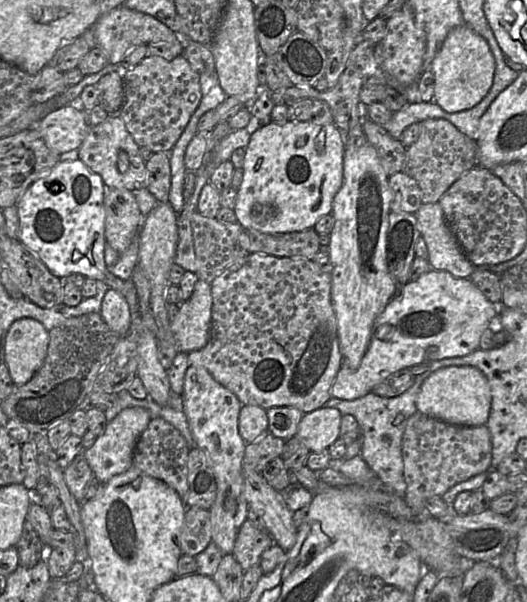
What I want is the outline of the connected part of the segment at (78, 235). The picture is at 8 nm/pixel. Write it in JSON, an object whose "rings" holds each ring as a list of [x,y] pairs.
{"rings":[[[80,159],[60,160],[53,168],[34,181],[17,201],[19,214],[19,240],[32,251],[49,269],[59,277],[82,274],[87,278],[103,281],[109,288],[119,291],[126,299],[131,312],[131,332],[141,329],[137,291],[132,279],[122,280],[110,273],[105,264],[105,220],[104,197],[106,186],[102,177],[91,171]]]}

